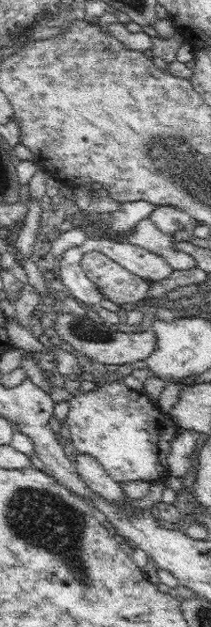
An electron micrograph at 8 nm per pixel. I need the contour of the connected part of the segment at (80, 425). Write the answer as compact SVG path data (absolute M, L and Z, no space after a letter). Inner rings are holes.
M107 384L69 401L67 422L75 448L95 457L117 483L145 479L153 484L168 474L170 441L178 426L167 413L159 412L151 400L145 400L143 394L129 394L126 385Z

